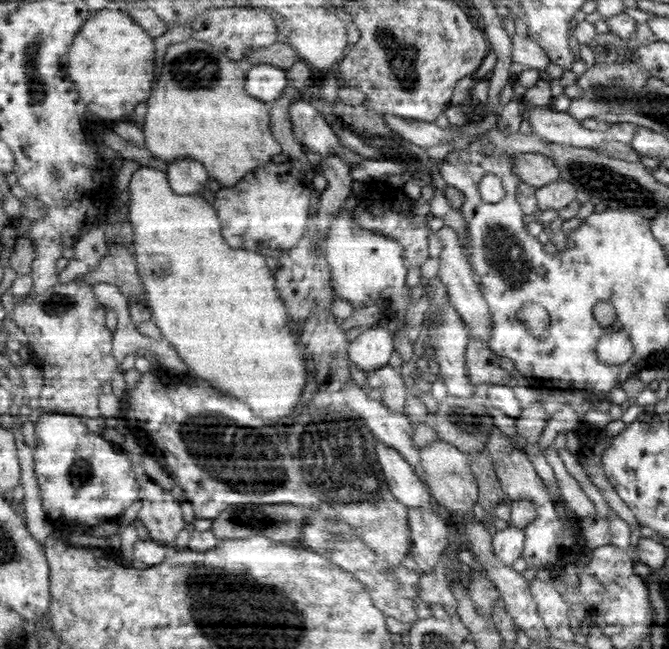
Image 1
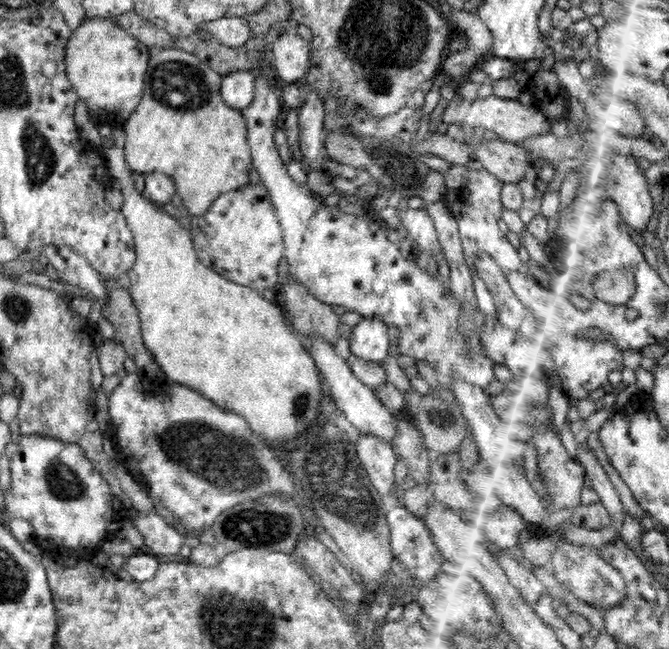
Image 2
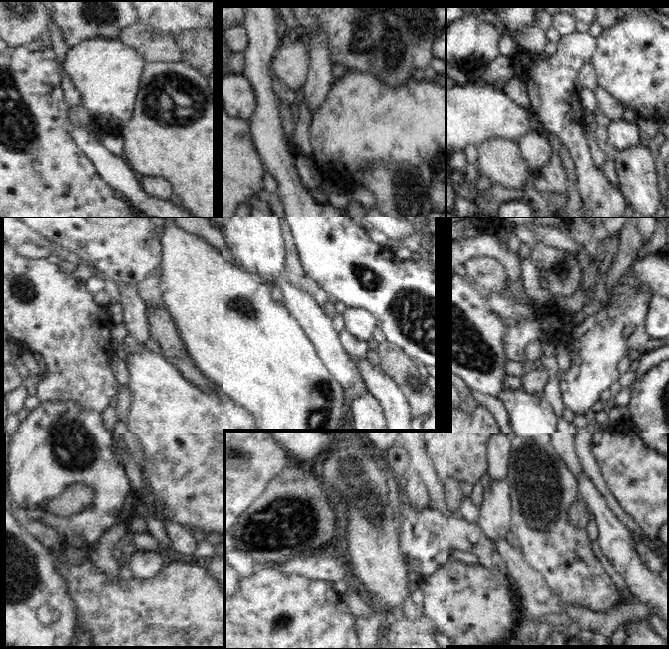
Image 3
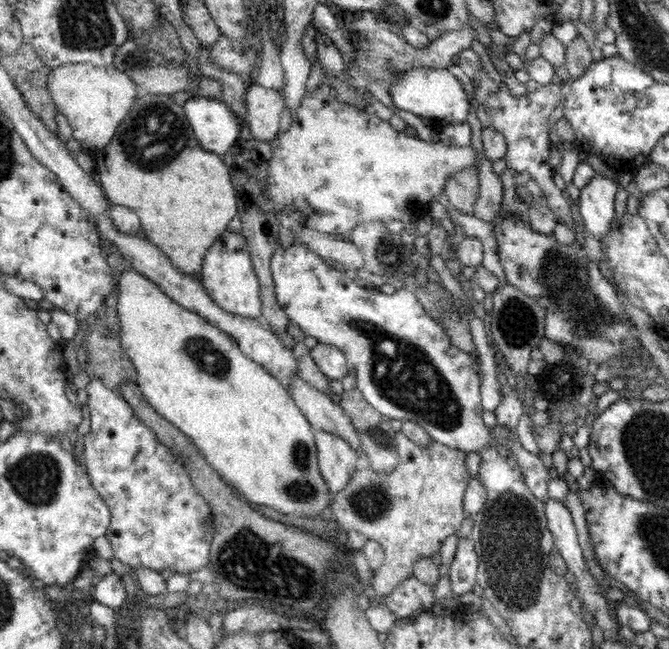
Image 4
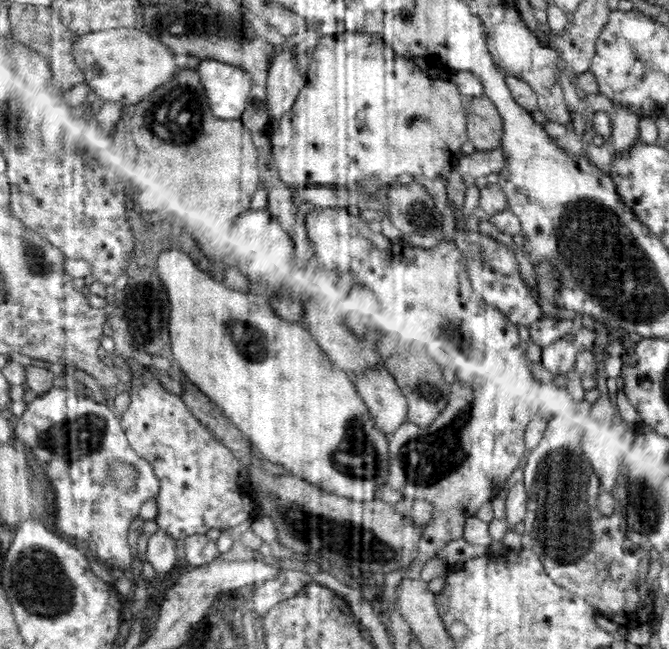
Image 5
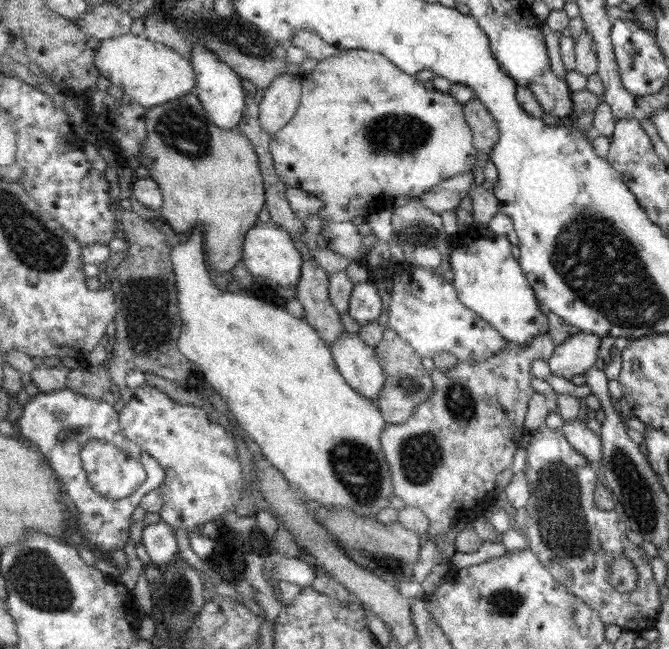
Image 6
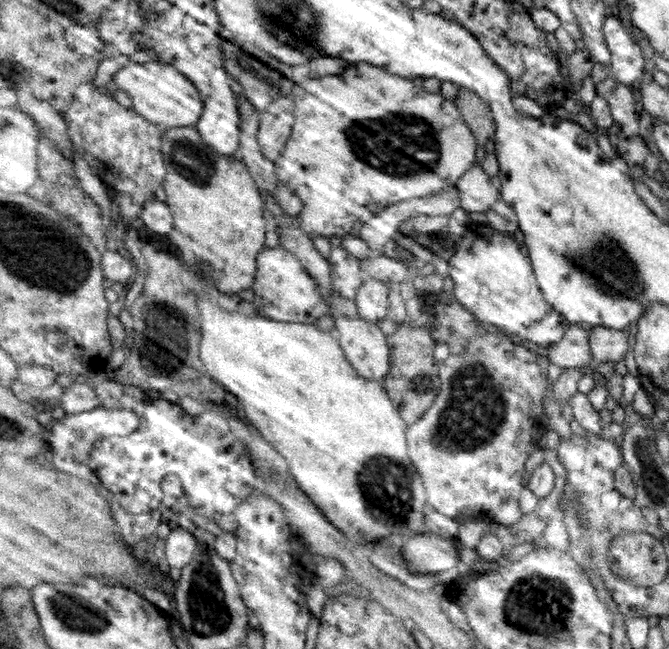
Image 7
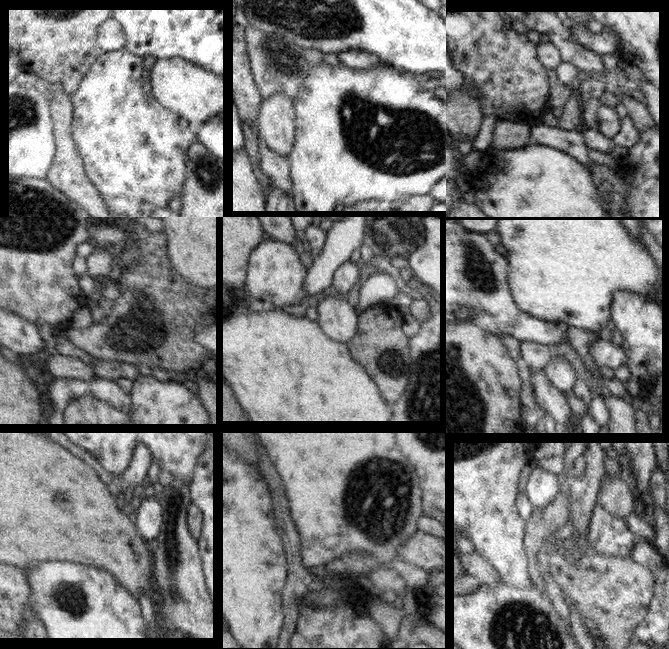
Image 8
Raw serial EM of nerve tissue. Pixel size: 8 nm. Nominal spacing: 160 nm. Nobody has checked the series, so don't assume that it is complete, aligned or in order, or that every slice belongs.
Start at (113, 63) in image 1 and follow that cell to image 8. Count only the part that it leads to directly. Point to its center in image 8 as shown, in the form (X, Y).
(197, 94)

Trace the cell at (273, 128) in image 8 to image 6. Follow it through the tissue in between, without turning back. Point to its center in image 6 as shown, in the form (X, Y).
(282, 100)

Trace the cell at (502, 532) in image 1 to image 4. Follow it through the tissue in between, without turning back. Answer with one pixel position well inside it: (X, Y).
(463, 571)

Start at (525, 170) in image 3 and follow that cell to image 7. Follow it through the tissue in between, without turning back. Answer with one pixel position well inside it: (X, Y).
(478, 115)

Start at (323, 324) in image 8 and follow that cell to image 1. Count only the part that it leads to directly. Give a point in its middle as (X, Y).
(405, 487)

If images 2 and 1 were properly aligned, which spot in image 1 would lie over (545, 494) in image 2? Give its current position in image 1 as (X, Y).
(554, 505)

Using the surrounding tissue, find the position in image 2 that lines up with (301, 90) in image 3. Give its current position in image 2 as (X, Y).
(297, 90)

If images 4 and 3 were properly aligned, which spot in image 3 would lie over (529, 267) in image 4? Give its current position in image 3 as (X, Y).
(575, 223)

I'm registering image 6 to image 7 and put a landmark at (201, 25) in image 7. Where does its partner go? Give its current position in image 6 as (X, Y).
(208, 11)

